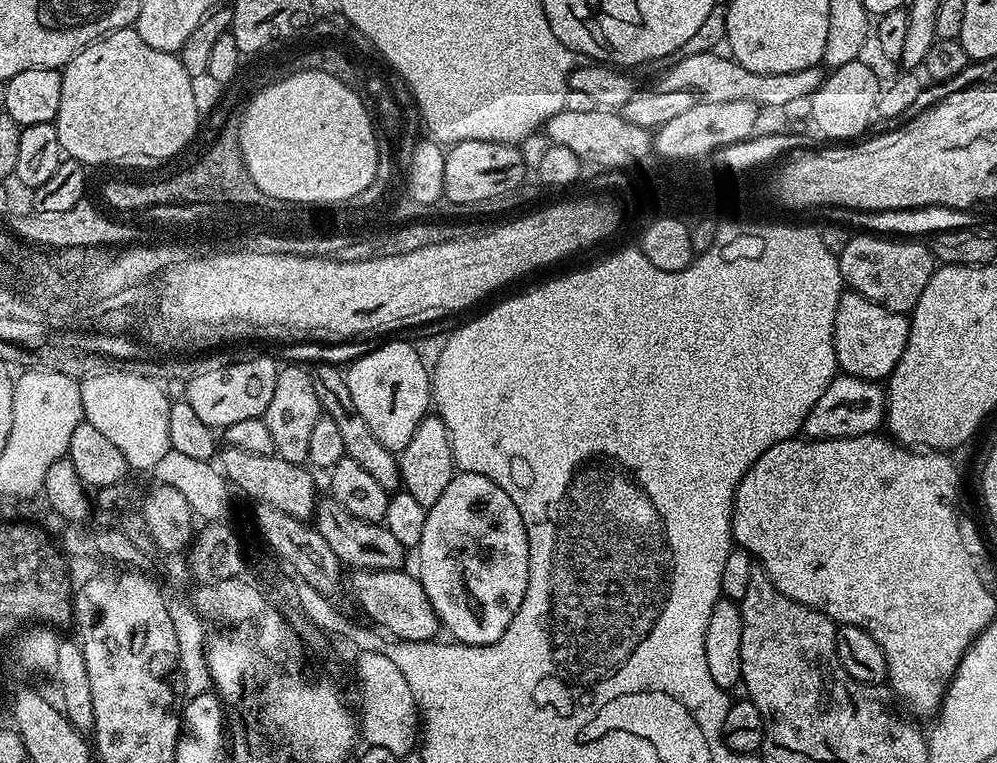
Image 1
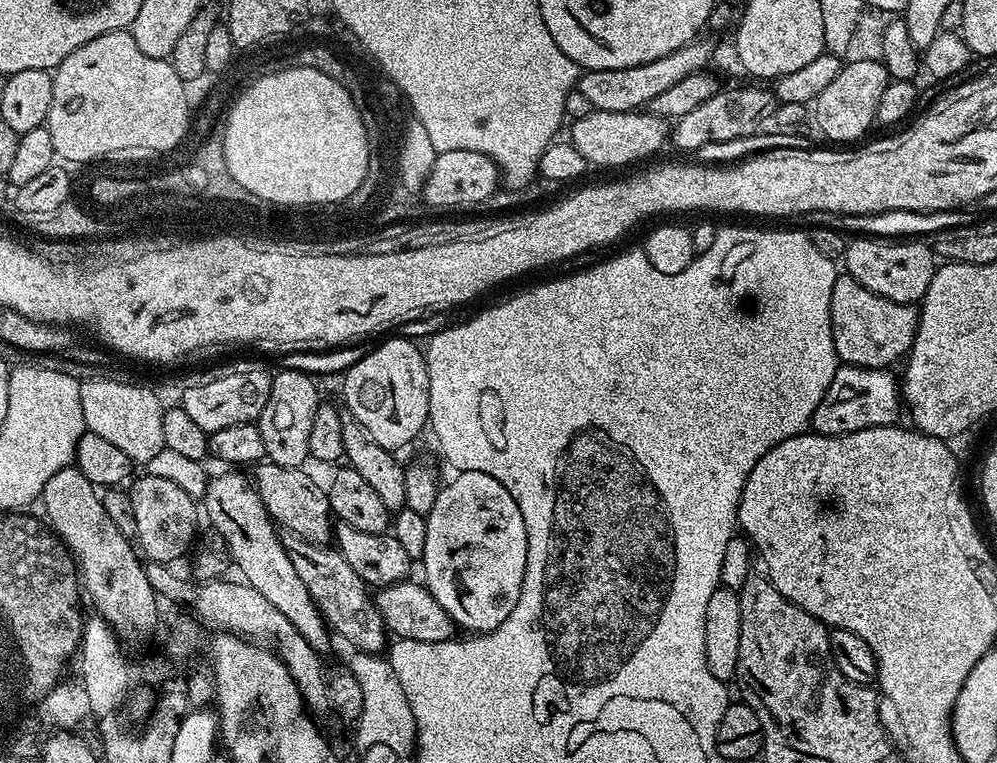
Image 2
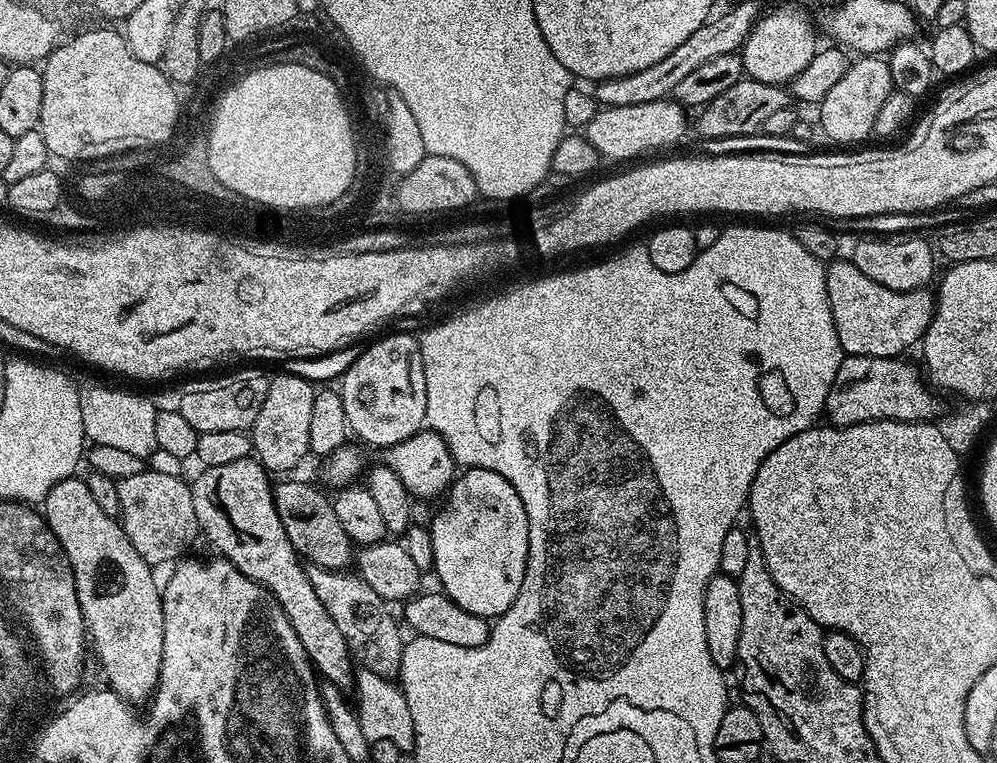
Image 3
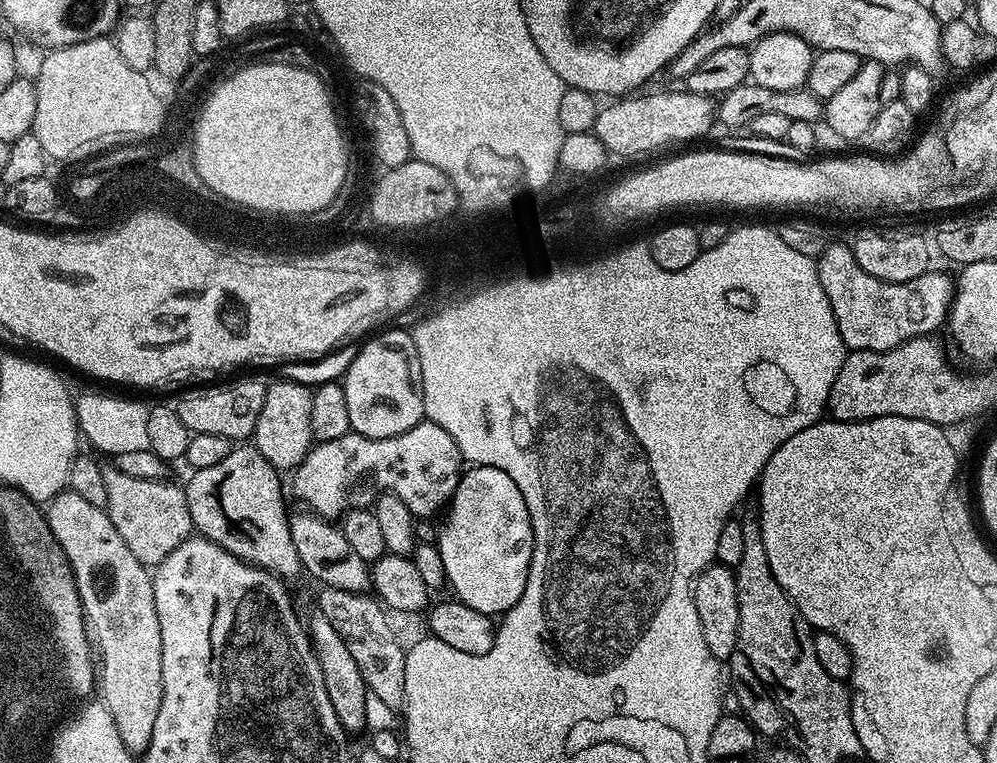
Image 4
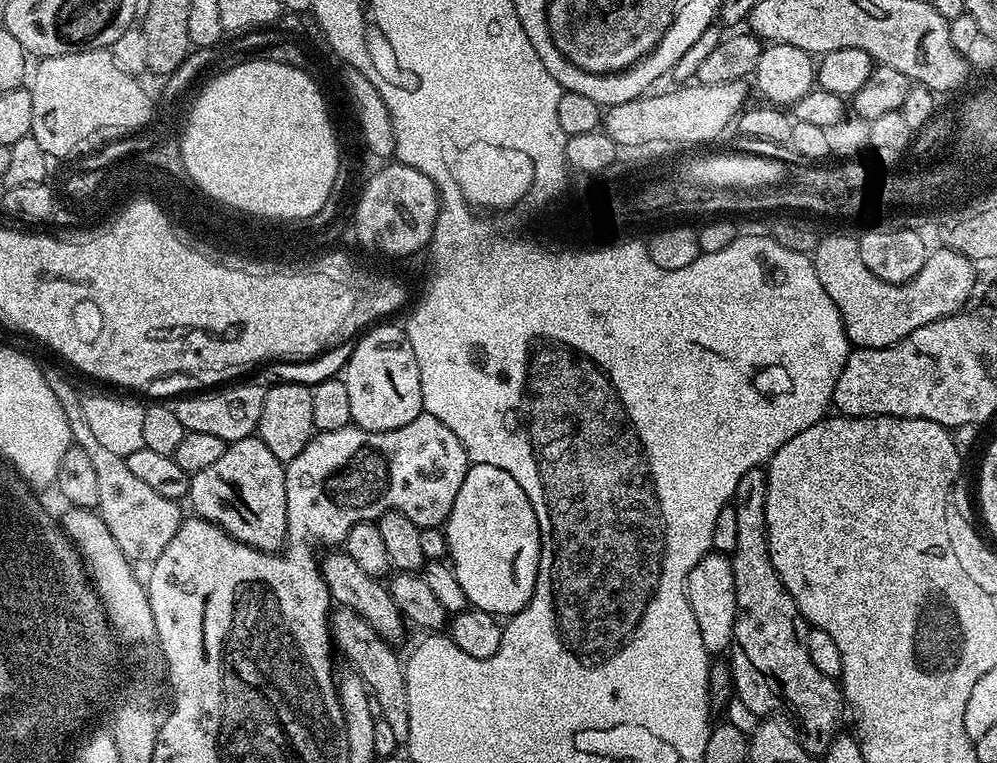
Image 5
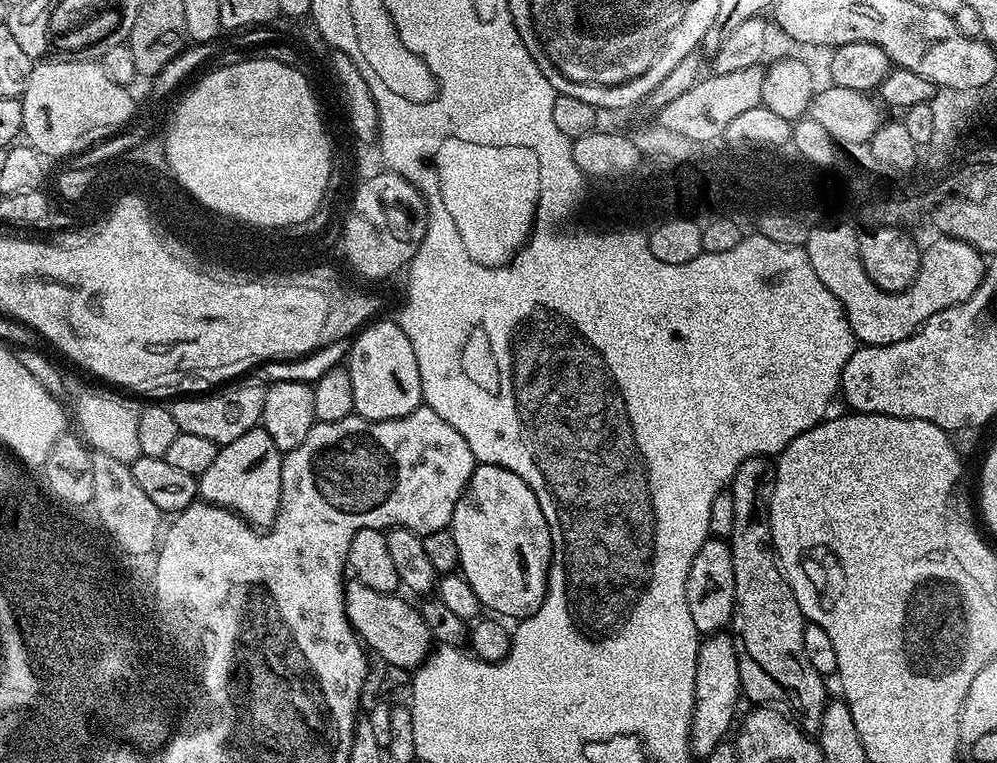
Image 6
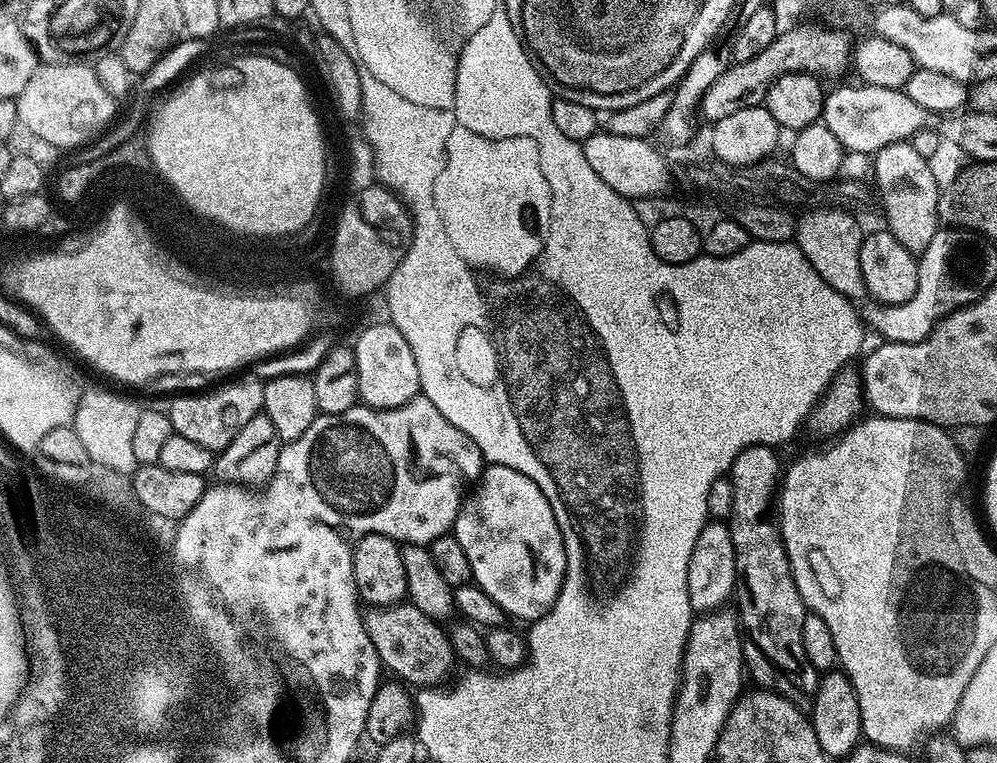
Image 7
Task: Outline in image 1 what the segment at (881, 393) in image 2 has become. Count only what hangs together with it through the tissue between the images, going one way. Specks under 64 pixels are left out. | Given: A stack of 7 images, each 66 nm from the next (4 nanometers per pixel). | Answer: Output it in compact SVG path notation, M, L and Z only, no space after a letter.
M837 374L826 386L826 394L814 402L814 410L806 414L803 435L810 440L837 440L855 436L871 436L886 420L886 392L879 383Z

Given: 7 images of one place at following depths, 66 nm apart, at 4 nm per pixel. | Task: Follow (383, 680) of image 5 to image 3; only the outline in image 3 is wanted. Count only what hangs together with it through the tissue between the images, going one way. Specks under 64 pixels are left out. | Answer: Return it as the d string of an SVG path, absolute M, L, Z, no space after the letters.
M315 566L309 567L307 574L314 586L314 594L318 594L318 602L326 606L326 614L334 618L334 626L338 626L342 638L346 638L346 646L353 661L360 668L382 677L399 677L405 641L400 640L401 625L398 620L396 625L396 620L388 609L391 608L389 601L374 594L374 590L370 590L370 586L356 574L344 576L348 574L343 571L329 572L326 568Z

